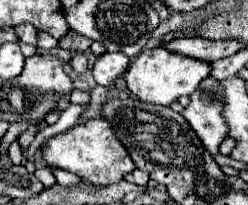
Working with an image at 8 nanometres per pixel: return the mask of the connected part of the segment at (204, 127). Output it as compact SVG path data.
M209 75L191 95L189 107L183 109L185 119L213 157L219 155L219 145L229 133L223 117L223 93L225 89L221 87L221 81Z

